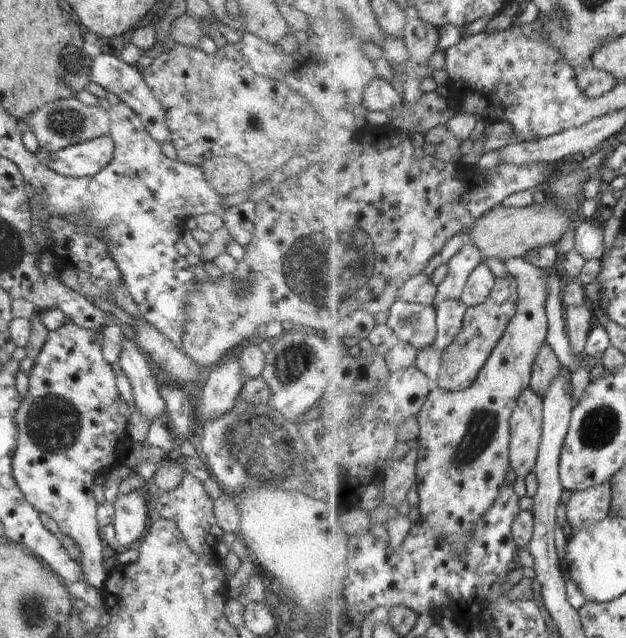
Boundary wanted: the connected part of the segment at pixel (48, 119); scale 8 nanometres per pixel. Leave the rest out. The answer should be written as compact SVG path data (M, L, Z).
M76 96L45 104L41 108L37 108L35 112L27 114L21 121L30 127L29 130L37 138L40 149L46 150L48 153L93 140L107 135L110 131L108 112L101 107L83 104Z

